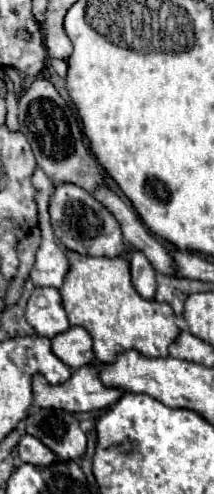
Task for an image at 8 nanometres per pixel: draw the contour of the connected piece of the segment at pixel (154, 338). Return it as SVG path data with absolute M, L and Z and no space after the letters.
M66 250L70 270L60 288L62 304L70 324L82 326L94 340L94 354L100 362L110 362L122 350L138 350L144 356L168 356L168 346L178 336L172 308L166 302L144 300L130 282L130 262L126 258L92 258Z

